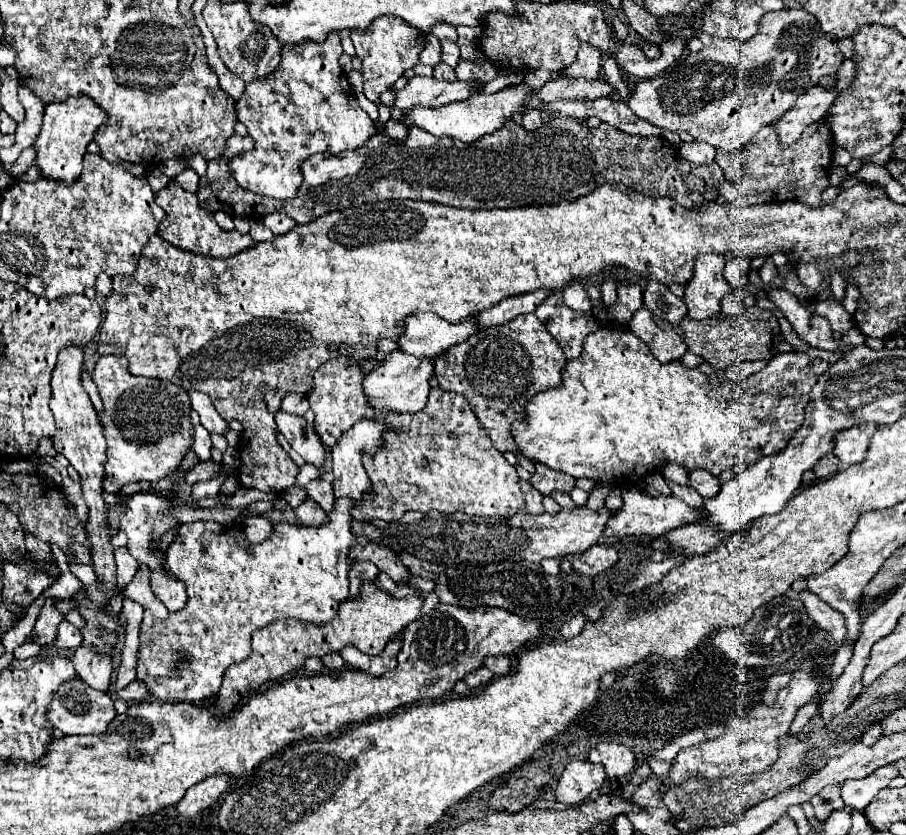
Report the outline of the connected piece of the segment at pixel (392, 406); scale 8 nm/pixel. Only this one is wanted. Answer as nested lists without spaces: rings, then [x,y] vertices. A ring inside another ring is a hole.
[[[404,351],[388,353],[384,363],[378,363],[362,381],[364,395],[374,413],[418,413],[426,405],[430,391],[430,377],[434,375],[434,365],[430,359],[418,359]]]

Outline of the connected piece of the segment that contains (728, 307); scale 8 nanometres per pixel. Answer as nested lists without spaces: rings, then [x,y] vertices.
[[[731,293],[726,294],[721,301],[721,311],[718,314],[718,318],[724,317],[736,317],[741,315],[744,311],[744,306],[737,303],[734,296]]]

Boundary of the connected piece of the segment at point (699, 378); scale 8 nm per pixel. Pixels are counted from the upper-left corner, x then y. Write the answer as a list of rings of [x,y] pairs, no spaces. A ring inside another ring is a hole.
[[[606,325],[602,327],[598,333],[586,337],[584,341],[584,349],[580,353],[582,357],[572,359],[566,363],[566,367],[562,369],[562,385],[554,387],[554,389],[546,389],[542,393],[538,393],[536,397],[532,397],[526,403],[526,421],[514,421],[510,427],[510,433],[516,441],[516,449],[530,461],[534,463],[544,463],[556,471],[562,471],[566,475],[572,477],[590,477],[594,481],[600,483],[616,483],[624,485],[630,483],[634,479],[644,477],[646,473],[656,471],[658,467],[664,467],[668,463],[680,463],[686,467],[686,471],[694,471],[696,467],[704,467],[714,475],[720,475],[727,467],[734,467],[738,463],[746,463],[746,465],[754,465],[758,463],[762,457],[768,457],[770,453],[784,449],[786,443],[790,441],[790,437],[796,433],[796,429],[802,425],[804,421],[804,409],[810,401],[810,389],[814,387],[814,383],[818,381],[818,377],[830,367],[828,361],[820,359],[820,357],[808,357],[806,353],[780,353],[778,357],[774,357],[774,361],[770,361],[762,371],[750,375],[746,381],[742,383],[734,383],[734,385],[722,385],[722,389],[710,389],[708,377],[704,373],[698,373],[698,369],[688,369],[684,365],[680,365],[678,361],[674,363],[658,363],[654,361],[654,357],[650,357],[650,351],[646,349],[646,345],[642,345],[642,341],[638,341],[626,327],[622,325]]]

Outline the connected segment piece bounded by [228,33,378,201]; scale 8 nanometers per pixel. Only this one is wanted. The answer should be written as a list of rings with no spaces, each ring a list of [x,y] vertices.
[[[330,33],[330,37],[322,45],[298,45],[298,49],[282,49],[282,63],[278,69],[266,77],[266,81],[254,81],[246,85],[242,97],[236,103],[238,121],[246,125],[250,137],[254,139],[254,149],[234,155],[228,161],[230,175],[242,189],[252,193],[274,197],[274,199],[290,199],[298,191],[298,183],[302,181],[302,173],[298,173],[298,165],[314,155],[338,155],[342,151],[358,149],[366,139],[370,139],[378,129],[376,123],[364,113],[348,85],[346,73],[338,65],[338,57],[342,55],[342,45],[338,33]]]

